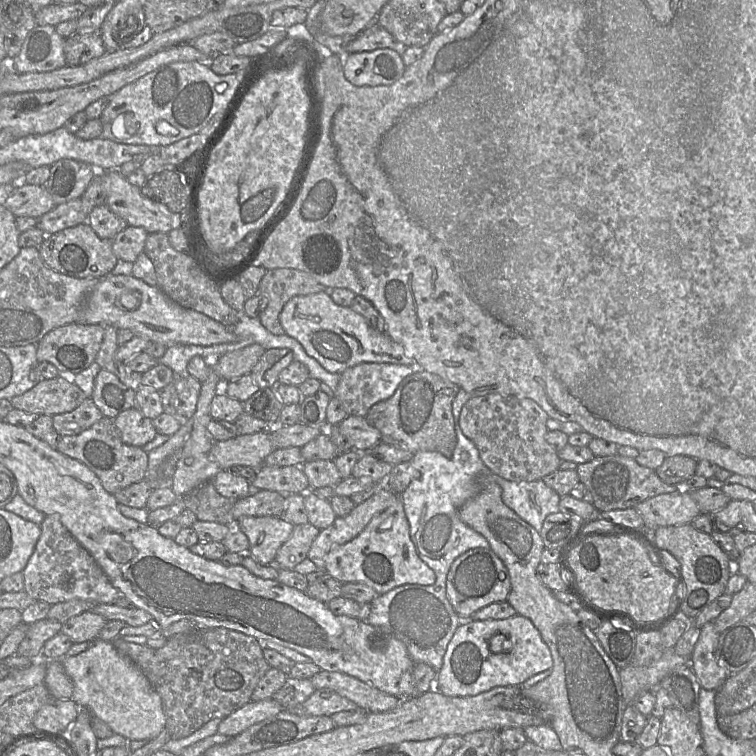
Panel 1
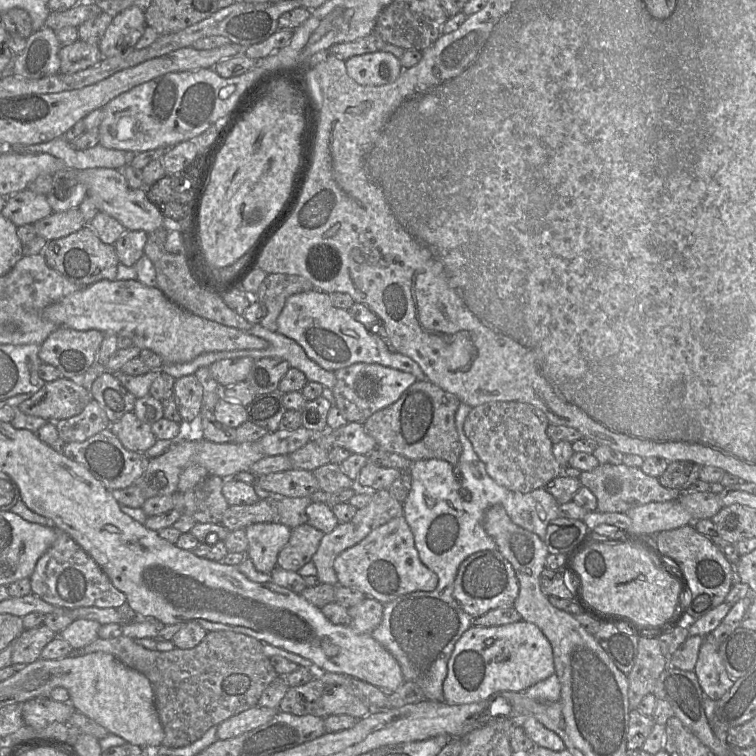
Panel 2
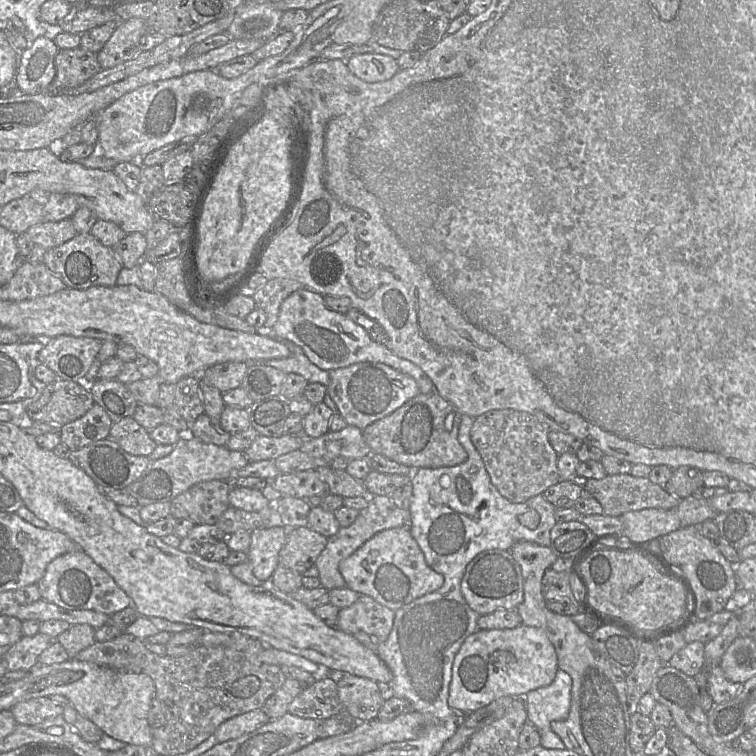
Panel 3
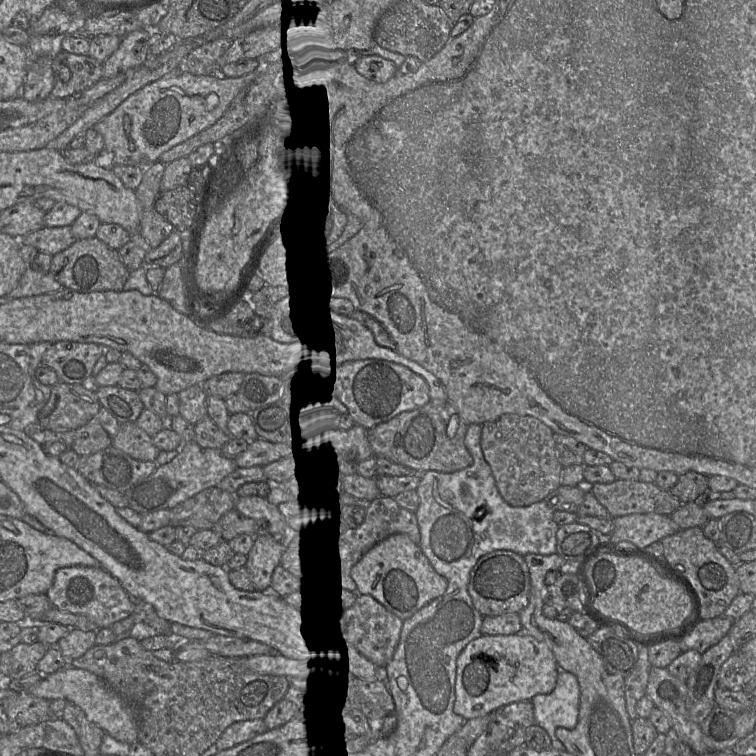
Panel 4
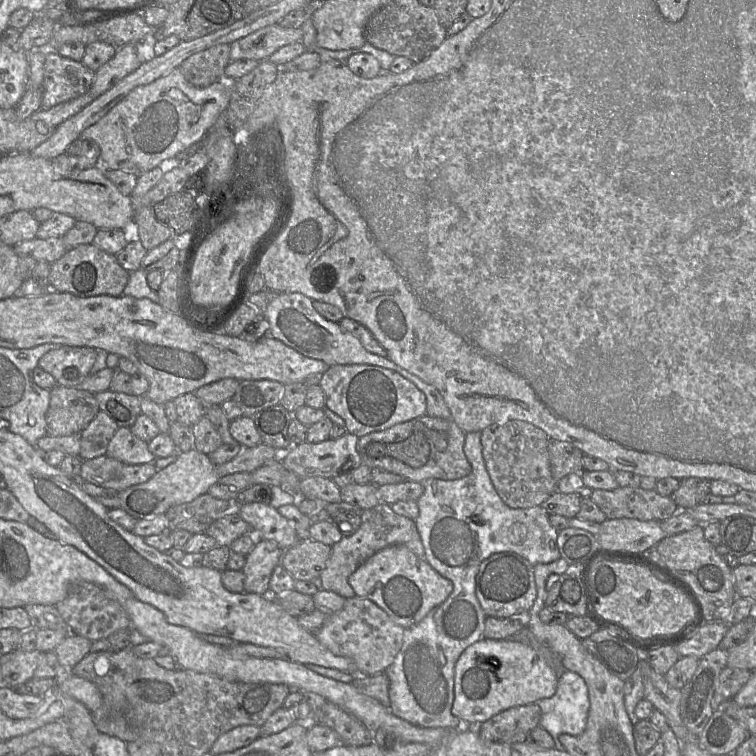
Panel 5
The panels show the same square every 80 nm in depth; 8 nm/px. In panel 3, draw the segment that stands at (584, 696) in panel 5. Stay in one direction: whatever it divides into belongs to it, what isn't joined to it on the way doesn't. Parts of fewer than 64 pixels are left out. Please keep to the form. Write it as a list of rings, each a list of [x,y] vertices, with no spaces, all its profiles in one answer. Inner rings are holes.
[[[559,669],[550,685],[532,690],[523,697],[527,709],[527,722],[533,724],[539,731],[540,746],[544,748],[566,749],[561,738],[551,729],[551,722],[568,718],[571,688],[571,676]]]

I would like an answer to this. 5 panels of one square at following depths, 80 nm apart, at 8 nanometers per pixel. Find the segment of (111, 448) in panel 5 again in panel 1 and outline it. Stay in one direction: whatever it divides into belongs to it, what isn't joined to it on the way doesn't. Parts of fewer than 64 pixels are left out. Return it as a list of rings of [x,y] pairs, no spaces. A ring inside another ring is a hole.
[[[136,407],[119,413],[114,418],[114,423],[122,441],[131,446],[142,448],[157,435],[153,420],[143,415]]]

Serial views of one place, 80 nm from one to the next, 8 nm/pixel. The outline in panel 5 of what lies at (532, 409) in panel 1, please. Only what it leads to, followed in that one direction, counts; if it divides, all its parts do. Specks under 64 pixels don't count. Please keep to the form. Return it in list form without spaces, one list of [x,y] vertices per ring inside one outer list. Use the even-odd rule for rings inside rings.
[[[522,420],[491,425],[480,432],[483,458],[491,481],[503,502],[510,508],[540,506],[556,491],[548,451],[549,436]]]

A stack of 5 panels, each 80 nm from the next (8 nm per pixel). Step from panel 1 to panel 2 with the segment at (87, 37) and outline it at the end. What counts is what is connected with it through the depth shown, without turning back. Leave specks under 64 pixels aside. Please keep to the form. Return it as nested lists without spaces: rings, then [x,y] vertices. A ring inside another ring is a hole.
[[[78,39],[68,45],[62,45],[59,51],[60,72],[72,74],[93,65],[102,60],[99,43],[88,43]]]

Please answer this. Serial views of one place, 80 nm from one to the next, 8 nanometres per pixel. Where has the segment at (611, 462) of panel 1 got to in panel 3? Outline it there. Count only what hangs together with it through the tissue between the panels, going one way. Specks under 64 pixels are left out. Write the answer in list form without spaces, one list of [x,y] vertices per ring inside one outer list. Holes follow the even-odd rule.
[[[631,473],[606,475],[602,479],[588,479],[584,488],[598,500],[605,515],[616,517],[629,511],[649,508],[676,509],[680,501],[676,496],[666,491],[664,487],[651,482],[648,477],[635,477]]]

